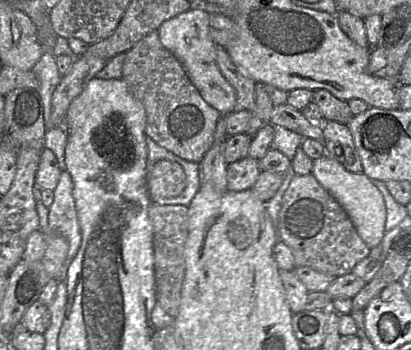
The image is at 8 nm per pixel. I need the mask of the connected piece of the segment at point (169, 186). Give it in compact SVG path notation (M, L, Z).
M160 160L147 171L146 183L152 203L159 198L179 196L186 186L186 175L181 165L175 162Z

